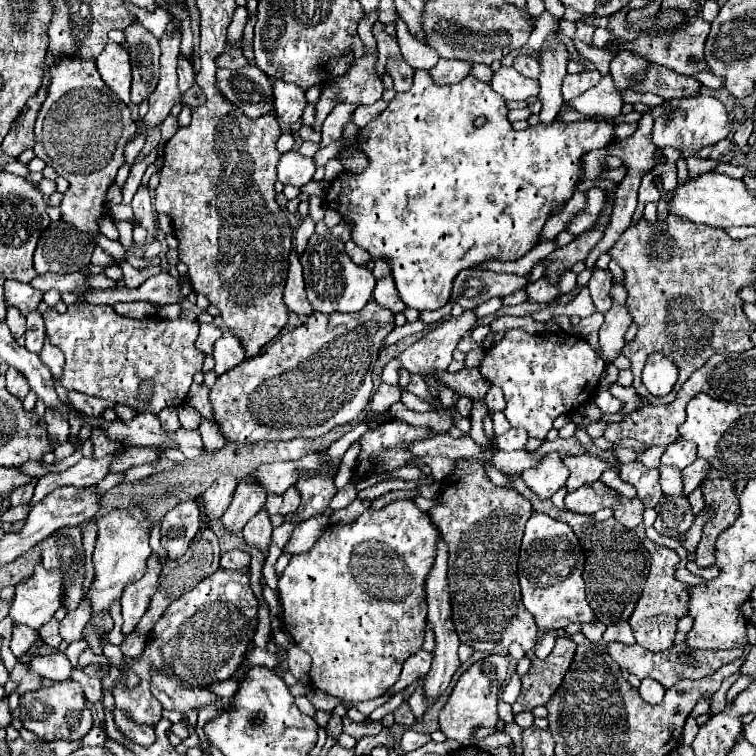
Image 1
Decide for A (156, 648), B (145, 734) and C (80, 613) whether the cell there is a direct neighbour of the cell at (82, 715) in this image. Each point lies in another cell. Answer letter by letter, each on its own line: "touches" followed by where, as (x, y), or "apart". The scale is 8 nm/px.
A: apart
B: apart
C: apart

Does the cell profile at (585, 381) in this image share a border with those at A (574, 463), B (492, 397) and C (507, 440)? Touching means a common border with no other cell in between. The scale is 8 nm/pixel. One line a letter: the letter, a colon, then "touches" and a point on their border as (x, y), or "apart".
A: apart
B: touches (503, 394)
C: touches (524, 428)

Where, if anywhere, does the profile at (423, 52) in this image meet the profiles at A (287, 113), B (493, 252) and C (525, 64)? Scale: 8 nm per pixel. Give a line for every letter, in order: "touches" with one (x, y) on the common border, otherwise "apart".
A: apart
B: touches (421, 69)
C: apart

